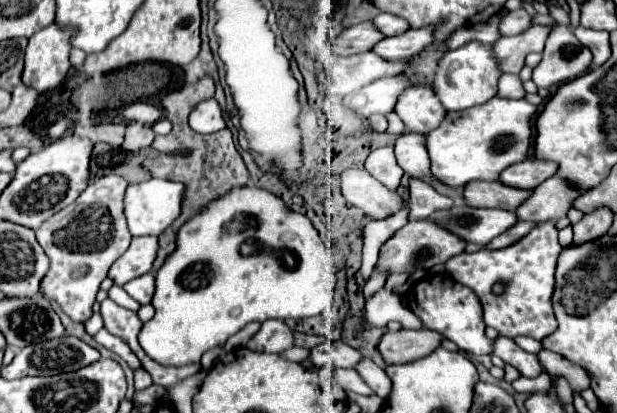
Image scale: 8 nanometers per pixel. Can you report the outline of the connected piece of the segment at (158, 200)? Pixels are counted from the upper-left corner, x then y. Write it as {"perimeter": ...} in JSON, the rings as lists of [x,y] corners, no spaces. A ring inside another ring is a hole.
{"perimeter":[[[150,178],[140,184],[130,184],[126,188],[126,200],[124,200],[124,214],[126,214],[130,234],[132,236],[158,236],[160,232],[164,232],[180,214],[182,192],[184,192],[184,186],[180,182],[162,180],[162,178]]]}

